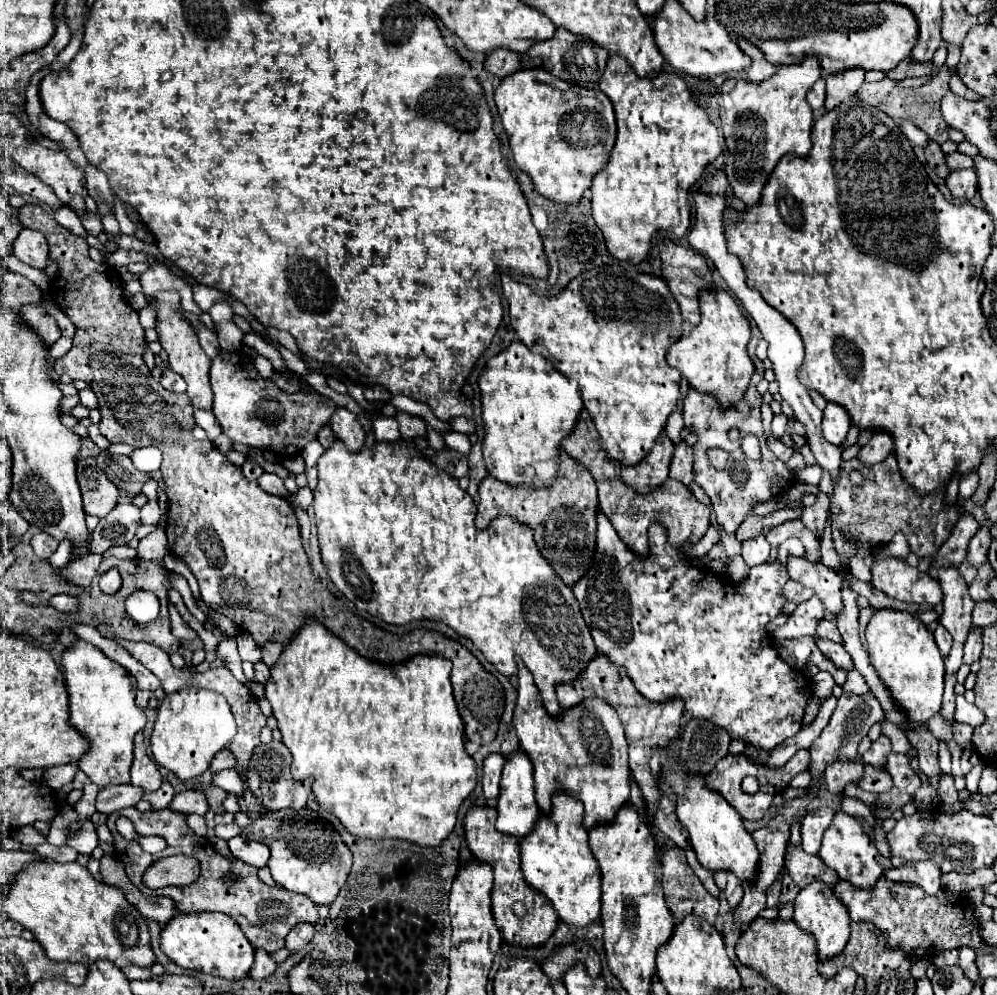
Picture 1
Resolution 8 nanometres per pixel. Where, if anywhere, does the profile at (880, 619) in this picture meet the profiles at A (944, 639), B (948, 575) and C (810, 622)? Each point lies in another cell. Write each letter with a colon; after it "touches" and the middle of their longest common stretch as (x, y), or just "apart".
A: touches (937, 646)
B: touches (944, 685)
C: apart

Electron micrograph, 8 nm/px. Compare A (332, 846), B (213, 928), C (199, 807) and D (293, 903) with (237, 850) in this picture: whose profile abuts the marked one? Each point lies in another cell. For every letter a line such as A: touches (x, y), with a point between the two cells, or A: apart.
A: touches (267, 851)
B: apart
C: apart
D: touches (247, 863)

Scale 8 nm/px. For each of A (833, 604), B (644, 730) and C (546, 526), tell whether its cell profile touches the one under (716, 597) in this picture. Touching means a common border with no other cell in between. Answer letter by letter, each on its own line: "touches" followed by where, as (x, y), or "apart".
A: touches (787, 572)
B: touches (636, 688)
C: touches (593, 549)

